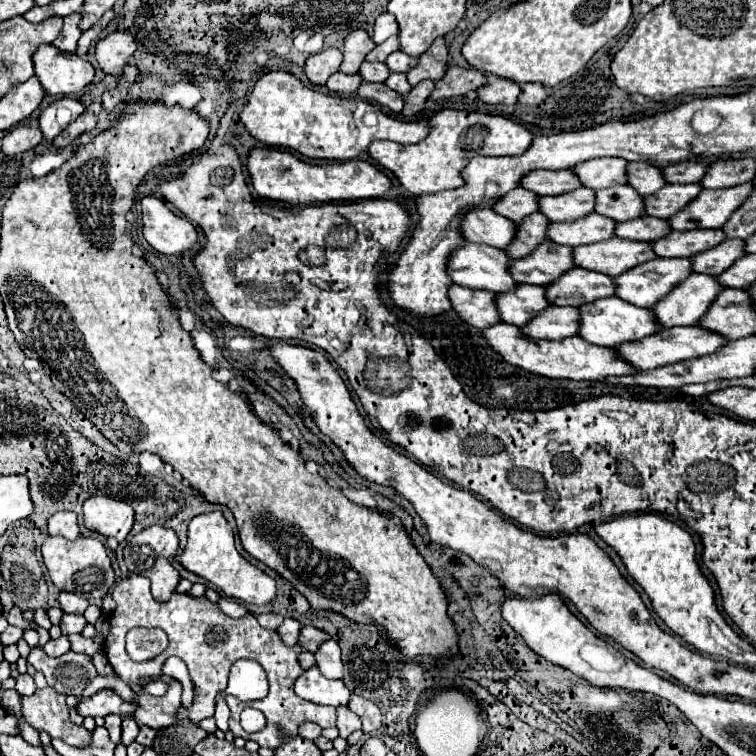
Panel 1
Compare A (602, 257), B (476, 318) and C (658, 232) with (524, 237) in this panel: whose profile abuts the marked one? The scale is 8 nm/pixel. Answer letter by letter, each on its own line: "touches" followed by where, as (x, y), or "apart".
A: apart
B: apart
C: apart

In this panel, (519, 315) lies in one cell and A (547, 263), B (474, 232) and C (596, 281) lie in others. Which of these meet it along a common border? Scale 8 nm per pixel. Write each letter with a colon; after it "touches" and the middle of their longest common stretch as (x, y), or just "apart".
A: touches (532, 284)
B: apart
C: touches (547, 296)

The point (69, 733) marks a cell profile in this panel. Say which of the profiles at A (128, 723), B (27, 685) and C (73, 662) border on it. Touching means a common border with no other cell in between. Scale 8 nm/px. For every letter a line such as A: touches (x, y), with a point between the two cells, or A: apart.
A: apart
B: touches (29, 695)
C: touches (57, 690)

